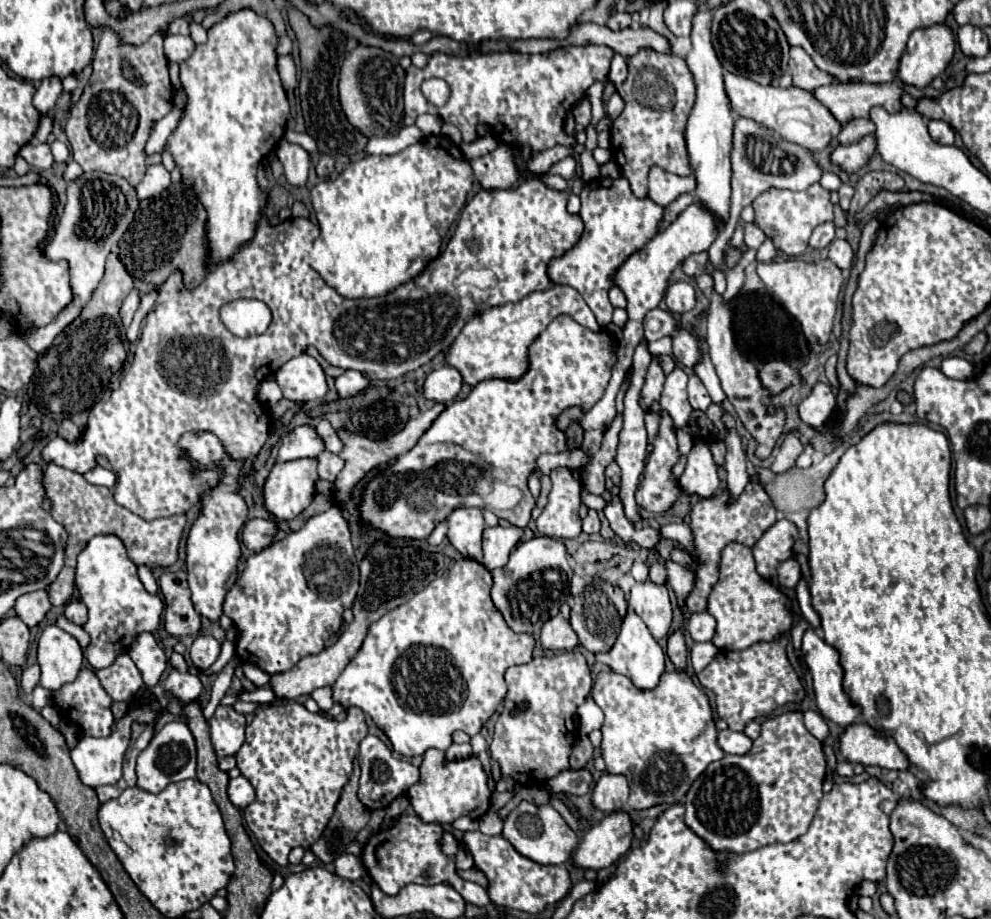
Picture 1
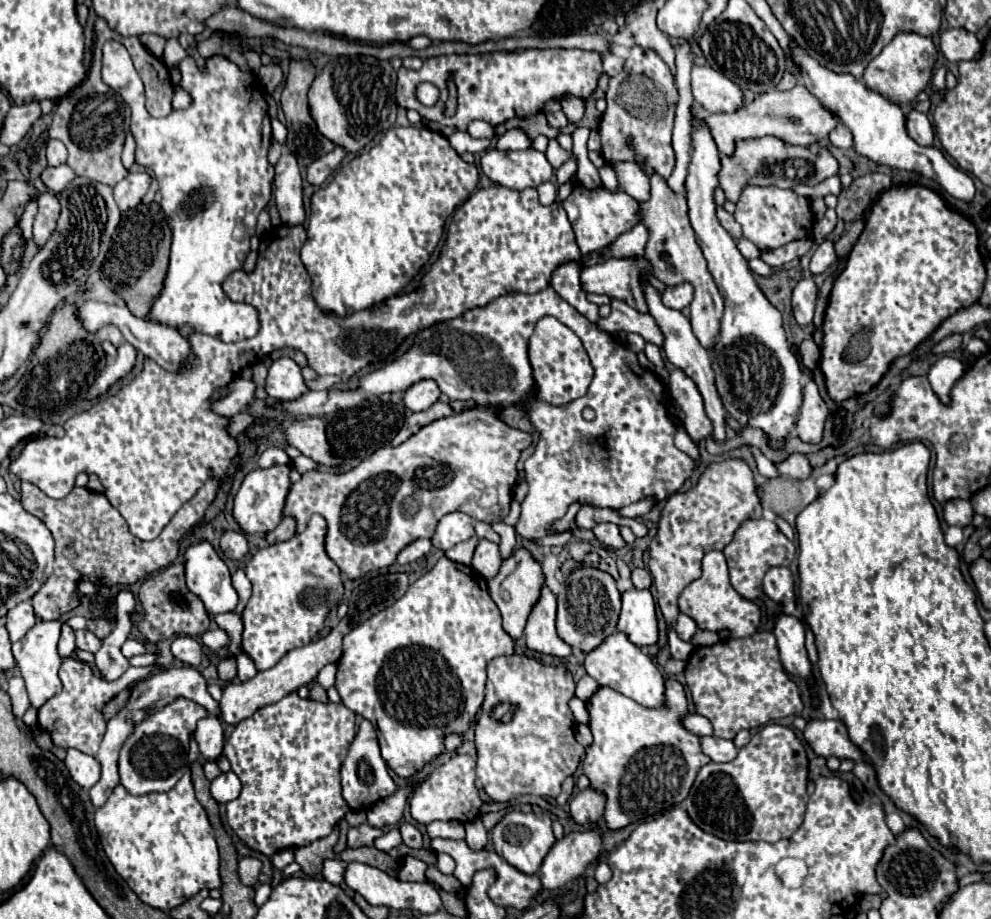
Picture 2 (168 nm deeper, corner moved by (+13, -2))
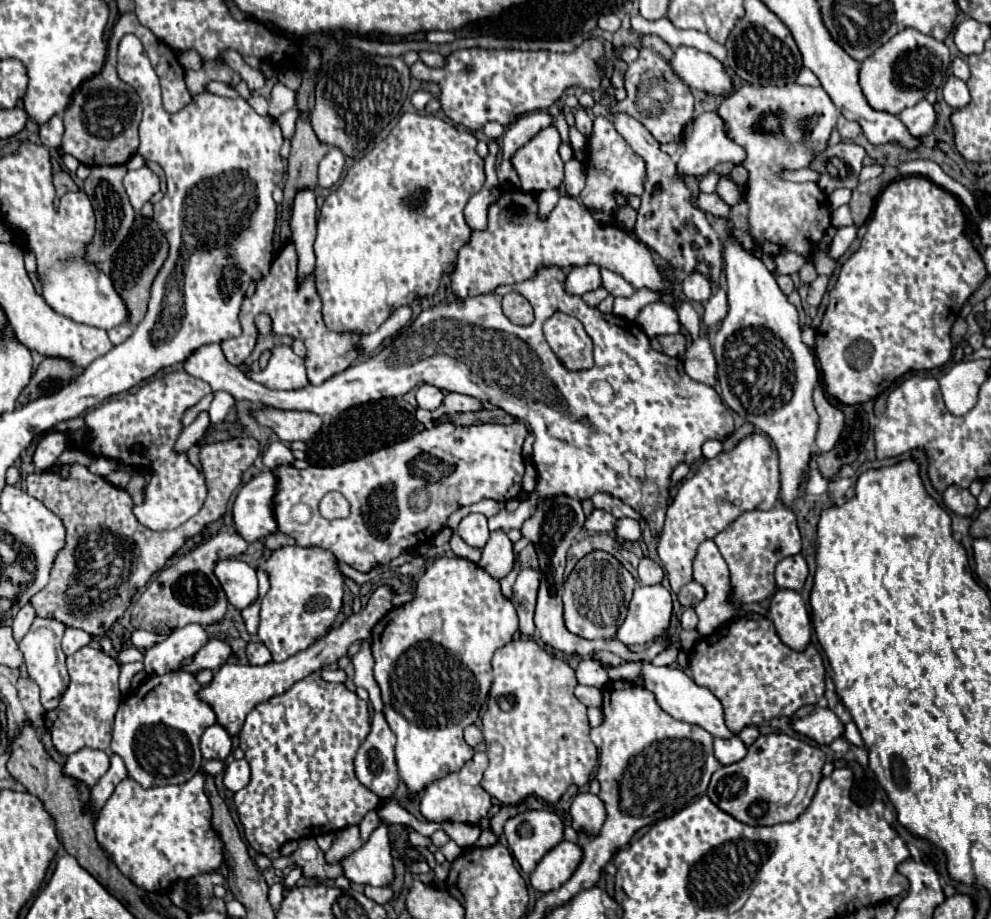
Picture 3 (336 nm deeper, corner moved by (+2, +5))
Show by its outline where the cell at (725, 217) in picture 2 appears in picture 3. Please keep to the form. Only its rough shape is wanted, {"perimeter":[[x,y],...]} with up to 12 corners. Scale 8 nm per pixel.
{"perimeter":[[699,194],[697,206],[731,222],[731,206],[719,194]]}

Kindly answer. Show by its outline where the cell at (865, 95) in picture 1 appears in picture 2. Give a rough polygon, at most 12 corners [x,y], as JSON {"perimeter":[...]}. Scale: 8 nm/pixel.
{"perimeter":[[798,83],[706,115],[720,157],[738,139],[820,141],[834,113]]}

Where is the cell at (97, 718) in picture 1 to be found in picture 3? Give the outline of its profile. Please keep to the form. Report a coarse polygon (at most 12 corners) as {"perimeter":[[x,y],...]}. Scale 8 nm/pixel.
{"perimeter":[[91,646],[67,656],[71,684],[45,714],[65,756],[107,750],[121,668]]}

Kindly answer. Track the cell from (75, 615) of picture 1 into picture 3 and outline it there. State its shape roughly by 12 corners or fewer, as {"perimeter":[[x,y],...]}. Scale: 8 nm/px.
{"perimeter":[[67,628],[63,652],[75,654],[91,642],[79,628]]}

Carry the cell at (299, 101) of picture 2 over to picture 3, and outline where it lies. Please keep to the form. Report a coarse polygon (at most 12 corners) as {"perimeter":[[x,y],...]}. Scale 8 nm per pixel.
{"perimeter":[[299,112],[291,140],[289,178],[283,190],[281,236],[289,240],[291,204],[297,190],[317,186],[317,166],[327,154]]}

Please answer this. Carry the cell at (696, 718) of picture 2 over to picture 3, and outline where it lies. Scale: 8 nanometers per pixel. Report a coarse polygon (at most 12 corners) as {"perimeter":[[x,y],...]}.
{"perimeter":[[647,660],[607,666],[651,690],[675,720],[731,738],[721,702],[683,670]]}

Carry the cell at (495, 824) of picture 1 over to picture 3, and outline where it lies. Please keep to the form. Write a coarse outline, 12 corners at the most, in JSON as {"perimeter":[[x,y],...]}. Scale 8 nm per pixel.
{"perimeter":[[481,818],[477,848],[489,848],[499,836],[489,828],[489,818]]}

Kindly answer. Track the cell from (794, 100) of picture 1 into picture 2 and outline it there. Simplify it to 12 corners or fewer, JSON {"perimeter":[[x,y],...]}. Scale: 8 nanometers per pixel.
{"perimeter":[[708,65],[692,67],[692,95],[708,113],[742,107],[740,87]]}

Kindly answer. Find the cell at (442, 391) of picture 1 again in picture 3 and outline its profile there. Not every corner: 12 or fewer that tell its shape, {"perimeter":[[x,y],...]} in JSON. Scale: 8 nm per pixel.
{"perimeter":[[421,384],[417,404],[435,410],[443,400],[443,392],[435,384]]}

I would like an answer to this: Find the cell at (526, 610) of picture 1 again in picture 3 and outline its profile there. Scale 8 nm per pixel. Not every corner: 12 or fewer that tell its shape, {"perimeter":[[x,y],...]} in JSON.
{"perimeter":[[523,568],[513,584],[511,602],[519,632],[533,636],[533,610],[539,572]]}

